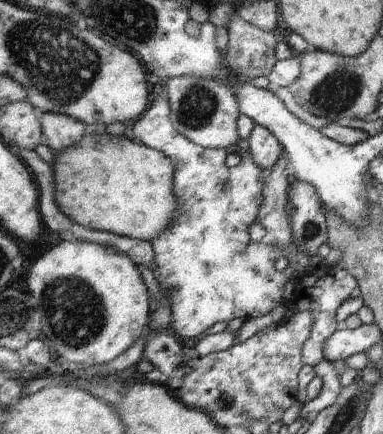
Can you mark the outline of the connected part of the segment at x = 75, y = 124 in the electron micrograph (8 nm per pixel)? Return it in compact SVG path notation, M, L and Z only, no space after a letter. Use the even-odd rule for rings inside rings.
M40 113L48 145L56 151L78 145L86 132L86 123L64 113Z

